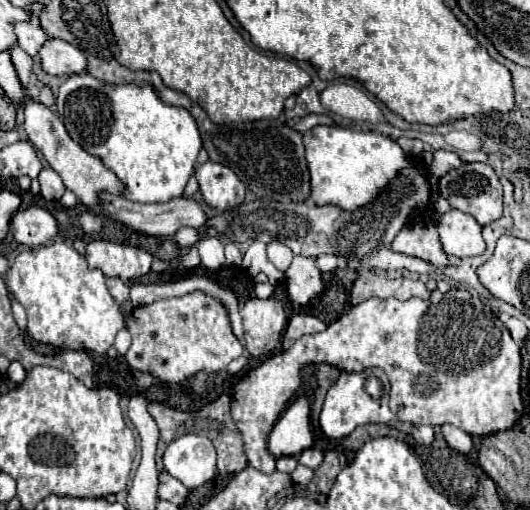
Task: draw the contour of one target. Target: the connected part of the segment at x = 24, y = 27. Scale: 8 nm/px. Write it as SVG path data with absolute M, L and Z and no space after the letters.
M33 17L31 23L17 23L17 39L19 47L31 55L35 61L39 61L39 51L47 43L47 33L39 27L39 21Z

